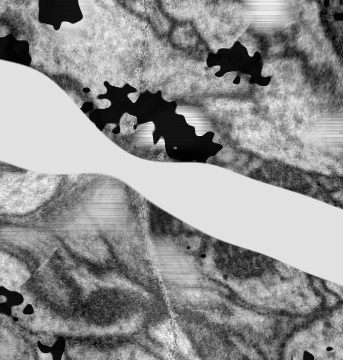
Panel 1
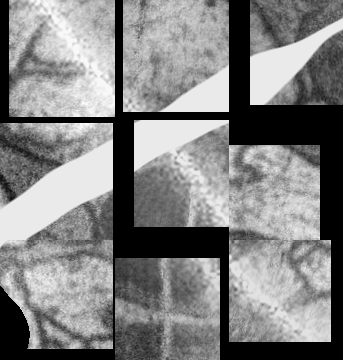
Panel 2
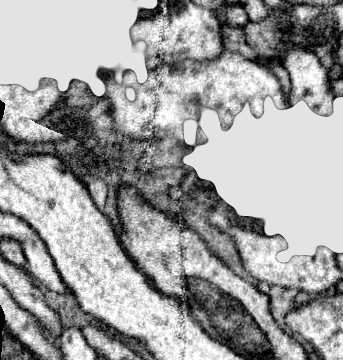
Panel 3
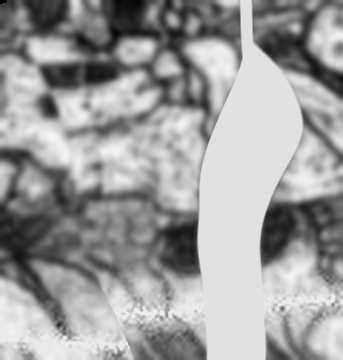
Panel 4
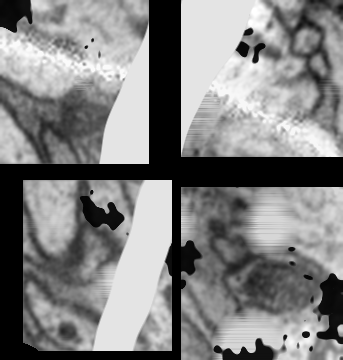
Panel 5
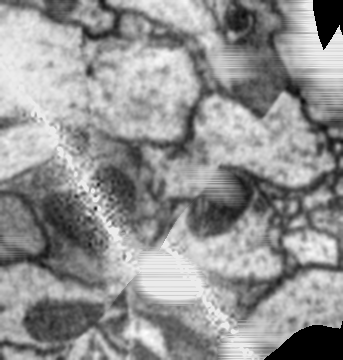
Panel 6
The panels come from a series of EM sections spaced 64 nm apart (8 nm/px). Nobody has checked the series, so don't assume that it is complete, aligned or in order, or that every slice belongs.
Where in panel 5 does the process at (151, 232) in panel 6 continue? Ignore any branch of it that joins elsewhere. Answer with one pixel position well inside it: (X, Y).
(232, 253)

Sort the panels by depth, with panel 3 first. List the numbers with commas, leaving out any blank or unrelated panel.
3, 4, 5, 1, 6, 2

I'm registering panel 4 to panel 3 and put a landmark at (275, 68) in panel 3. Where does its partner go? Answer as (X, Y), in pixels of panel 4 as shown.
(202, 99)

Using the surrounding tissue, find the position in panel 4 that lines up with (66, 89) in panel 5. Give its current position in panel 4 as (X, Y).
(1, 213)

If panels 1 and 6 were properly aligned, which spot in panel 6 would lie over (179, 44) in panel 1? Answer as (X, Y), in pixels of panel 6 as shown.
(124, 39)

